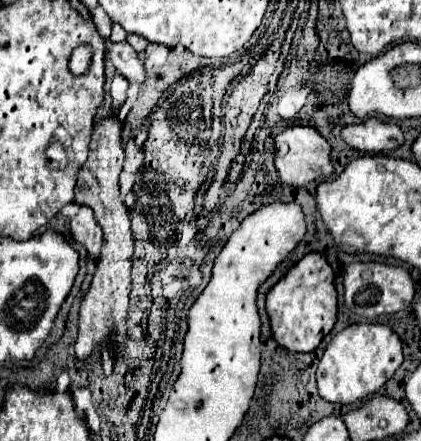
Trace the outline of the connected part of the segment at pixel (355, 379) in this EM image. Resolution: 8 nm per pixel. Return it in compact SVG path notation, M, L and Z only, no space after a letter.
M350 325L326 345L316 371L318 393L328 403L350 405L378 389L402 363L402 341L388 325Z

